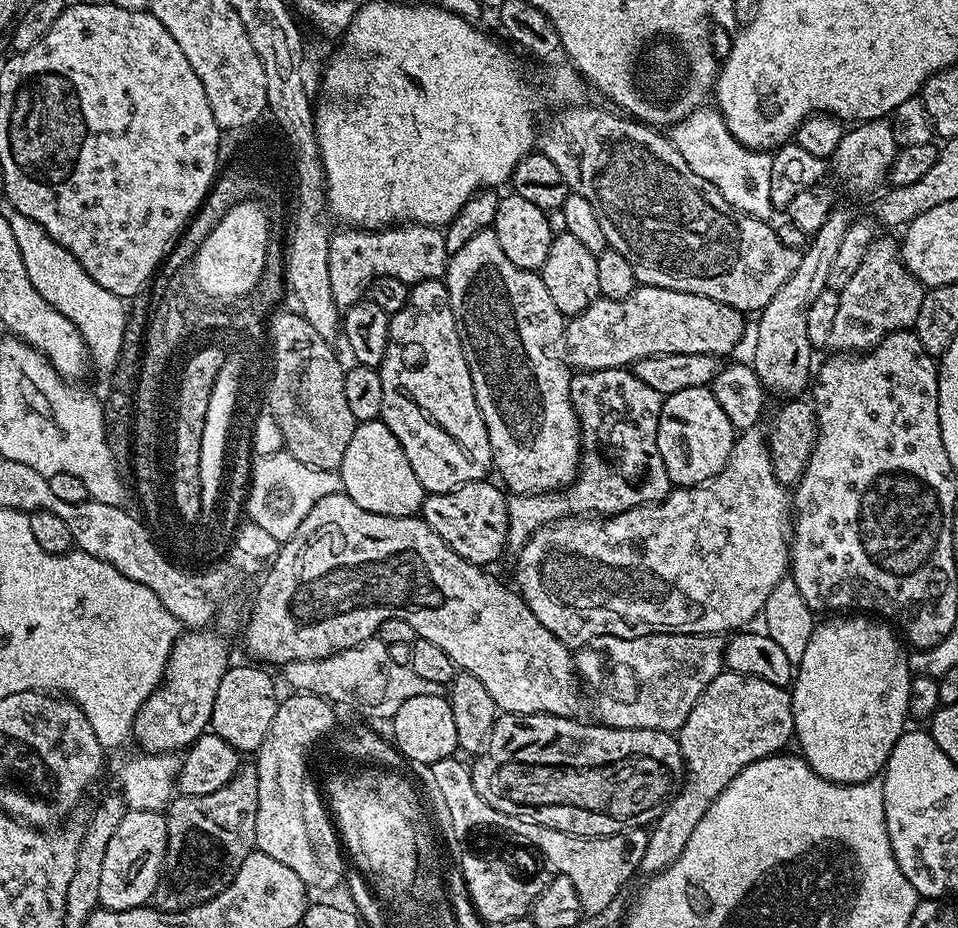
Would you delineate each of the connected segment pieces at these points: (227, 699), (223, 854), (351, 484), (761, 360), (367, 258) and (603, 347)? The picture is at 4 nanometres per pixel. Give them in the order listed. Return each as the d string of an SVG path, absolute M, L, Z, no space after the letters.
M240 664L229 667L218 685L214 697L211 731L221 736L230 746L234 746L241 754L254 754L262 746L262 738L266 738L266 730L270 730L270 722L274 722L278 695L276 684L267 667L252 664Z
M242 766L222 786L222 790L214 790L214 794L201 796L177 795L166 809L168 818L168 845L164 855L164 870L151 903L162 912L181 912L193 908L195 904L214 898L230 882L234 882L234 874L238 874L238 866L246 862L248 855L256 848L256 815L258 814L258 774L255 767Z
M381 419L357 423L350 446L346 446L346 454L342 454L338 471L342 491L354 498L362 510L383 516L414 516L424 507L426 493L422 482L418 482L414 470L410 470L410 462L406 462L406 454L398 438L394 438Z
M839 210L829 212L826 222L811 237L810 243L803 249L798 270L782 282L782 290L766 302L766 306L760 309L756 324L756 349L752 352L750 363L758 374L762 386L769 393L777 392L780 398L796 398L800 392L809 387L810 377L814 372L812 355L814 349L810 338L806 338L806 310L814 303L818 294L826 291L826 274L837 257L839 243L846 234L850 216Z
M404 222L379 230L361 230L355 226L343 230L345 232L333 231L328 242L330 288L341 310L365 299L368 287L378 278L398 278L410 286L445 279L450 254L446 250L443 227Z
M646 284L636 287L625 300L605 300L601 298L595 300L585 312L579 312L576 316L571 317L571 319L567 321L564 330L564 351L569 365L571 365L573 369L582 372L610 370L611 368L628 368L635 364L637 360L650 358L651 356L661 356L662 354L710 354L711 356L724 358L727 357L727 352L732 352L739 346L740 339L744 336L744 320L746 320L745 313L739 312L736 308L726 306L722 302L714 302L714 298L702 298L698 294L686 294L678 290L666 290L665 288Z

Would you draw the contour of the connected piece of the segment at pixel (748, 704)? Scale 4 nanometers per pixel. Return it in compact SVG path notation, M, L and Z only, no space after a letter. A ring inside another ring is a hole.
M723 670L702 690L698 702L694 702L694 710L686 718L686 722L679 730L680 753L684 759L684 785L680 787L680 793L662 810L662 814L651 825L646 842L646 854L642 854L640 872L655 874L675 862L686 850L686 842L690 842L690 834L694 834L698 822L702 822L702 814L710 810L714 798L730 786L730 782L746 766L758 762L767 756L774 756L785 751L784 748L793 739L796 727L794 726L794 714L792 713L792 694L788 688L774 686L774 682L766 682L762 678L754 678L746 674Z

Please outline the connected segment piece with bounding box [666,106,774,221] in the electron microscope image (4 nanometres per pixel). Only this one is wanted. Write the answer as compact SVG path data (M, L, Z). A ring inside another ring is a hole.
M715 106L696 108L685 120L679 120L667 129L666 135L671 140L674 150L682 154L686 166L706 178L730 202L732 208L753 216L759 220L771 221L774 209L770 202L770 166L773 153L758 148L747 148L730 134L720 109Z

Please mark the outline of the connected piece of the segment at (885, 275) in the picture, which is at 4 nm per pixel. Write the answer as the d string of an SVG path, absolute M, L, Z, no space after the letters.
M876 238L865 251L861 264L854 272L838 298L838 314L834 318L834 330L830 330L828 348L840 354L864 354L881 344L891 332L902 332L915 329L918 310L922 307L925 287L919 280L915 280L900 260L900 250L897 241Z

